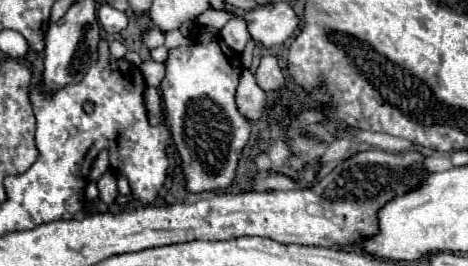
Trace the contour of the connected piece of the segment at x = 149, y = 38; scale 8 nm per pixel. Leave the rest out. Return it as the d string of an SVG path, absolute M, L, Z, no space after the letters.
M143 29L141 33L141 39L143 39L143 45L149 47L149 49L155 49L159 45L163 45L165 41L165 35L159 31L159 29Z

